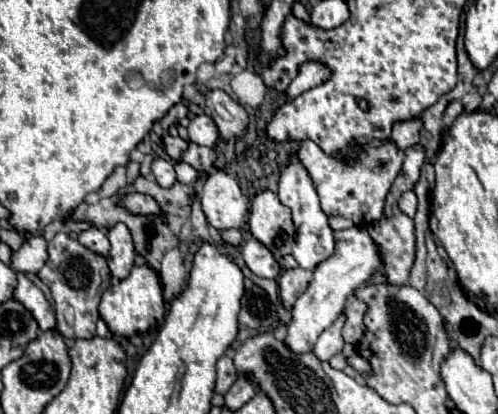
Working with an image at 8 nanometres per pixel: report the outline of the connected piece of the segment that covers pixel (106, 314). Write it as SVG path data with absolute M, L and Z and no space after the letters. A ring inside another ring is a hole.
M133 266L131 274L121 280L119 284L113 284L103 296L99 304L99 314L103 322L109 326L109 330L117 336L133 336L139 332L147 332L153 326L163 324L165 320L165 302L163 302L163 290L159 276L155 270L145 266Z

